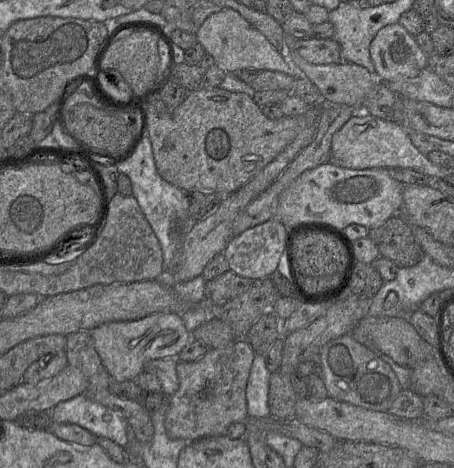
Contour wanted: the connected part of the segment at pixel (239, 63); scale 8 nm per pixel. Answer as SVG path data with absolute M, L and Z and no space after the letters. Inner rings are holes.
M223 8L209 15L195 35L205 51L214 58L215 64L226 72L255 68L284 72L295 77L304 76L296 66L291 64L286 52L276 49L260 31L231 8Z

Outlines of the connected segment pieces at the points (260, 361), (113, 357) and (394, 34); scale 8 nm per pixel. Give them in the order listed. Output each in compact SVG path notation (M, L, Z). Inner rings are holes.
M255 354L246 387L247 410L250 417L267 417L270 414L268 393L271 372L263 355Z
M160 312L132 321L108 322L90 330L93 345L112 381L136 380L147 362L162 358L177 358L190 342L181 313Z
M399 22L381 28L371 41L369 52L376 80L381 82L414 77L429 64L429 55Z

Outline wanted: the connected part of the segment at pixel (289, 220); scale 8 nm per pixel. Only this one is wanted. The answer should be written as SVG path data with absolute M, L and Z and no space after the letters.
M328 161L306 170L284 189L279 197L274 218L278 219L290 234L310 226L329 226L344 231L350 224L359 224L371 229L395 215L402 214L403 190L404 185L393 177L391 170L349 169Z

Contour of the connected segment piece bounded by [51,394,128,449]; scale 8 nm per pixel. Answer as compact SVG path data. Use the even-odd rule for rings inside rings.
M81 394L52 408L52 423L76 424L97 438L107 438L124 449L128 445L127 420L104 405Z

